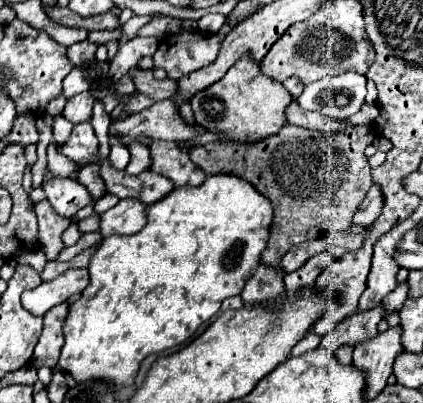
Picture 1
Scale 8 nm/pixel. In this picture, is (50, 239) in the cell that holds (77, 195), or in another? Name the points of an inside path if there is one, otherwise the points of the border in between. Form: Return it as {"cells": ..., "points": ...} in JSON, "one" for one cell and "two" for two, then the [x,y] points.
{"cells":"two","points":[[46,199],[49,201],[49,204],[51,204],[53,210],[57,212],[59,216],[64,216],[65,218],[71,219]]}

